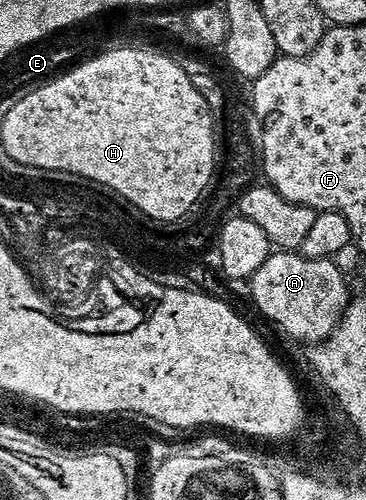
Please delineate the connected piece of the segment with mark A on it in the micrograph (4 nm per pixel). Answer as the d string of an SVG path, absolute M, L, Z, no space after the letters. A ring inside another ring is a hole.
M277 250L250 280L257 309L268 319L281 315L293 323L288 331L290 338L301 339L307 345L323 343L336 332L350 302L348 283L336 265L331 259L305 259L294 251Z

